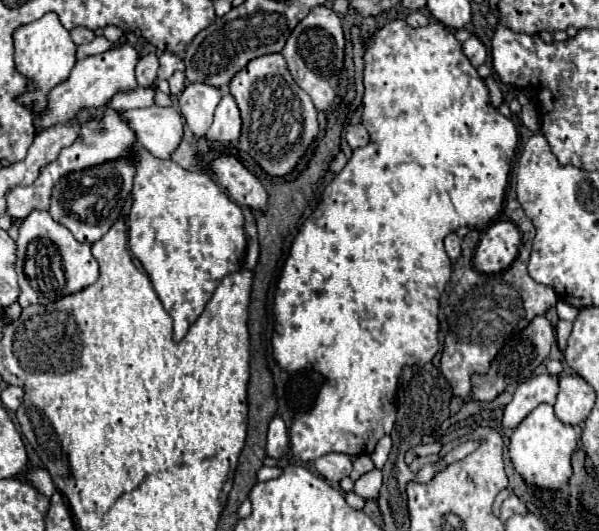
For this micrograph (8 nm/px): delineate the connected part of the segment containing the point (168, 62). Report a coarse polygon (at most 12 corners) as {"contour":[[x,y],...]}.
{"contour":[[161,54],[159,78],[169,78],[175,70],[185,70],[179,56]]}

